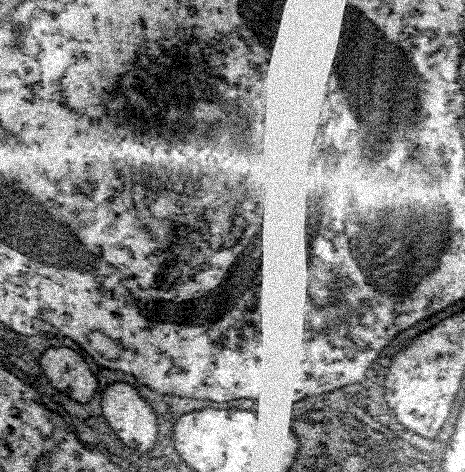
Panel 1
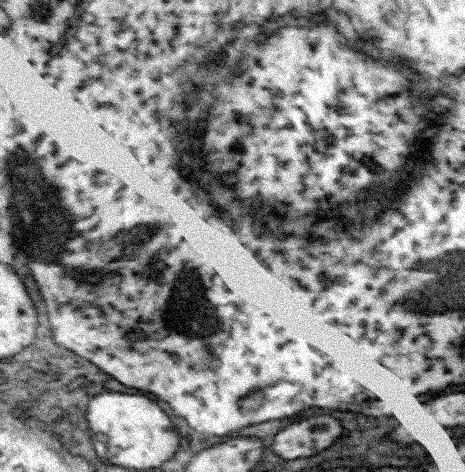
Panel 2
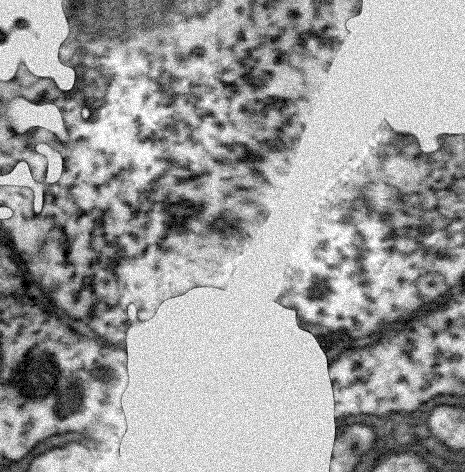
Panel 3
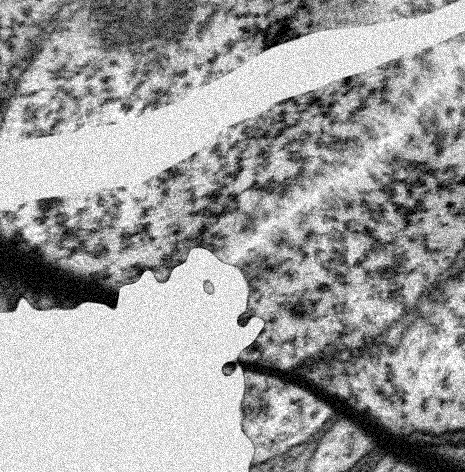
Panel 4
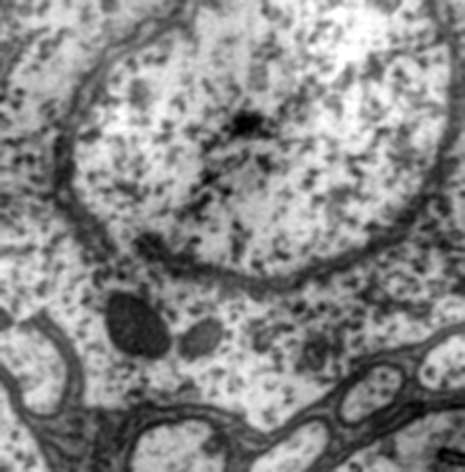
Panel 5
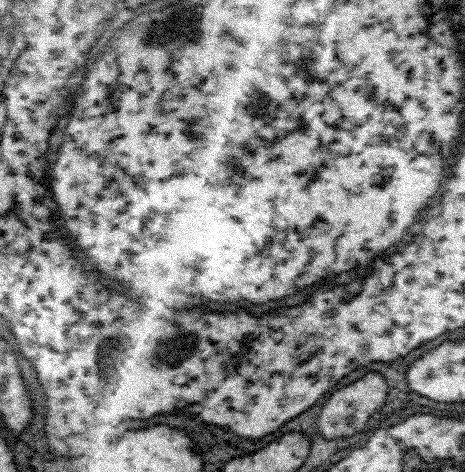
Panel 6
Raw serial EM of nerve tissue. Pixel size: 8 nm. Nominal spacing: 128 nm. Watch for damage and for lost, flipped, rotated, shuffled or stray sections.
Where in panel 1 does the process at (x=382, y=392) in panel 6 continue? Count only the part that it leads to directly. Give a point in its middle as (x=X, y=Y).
(x=66, y=370)

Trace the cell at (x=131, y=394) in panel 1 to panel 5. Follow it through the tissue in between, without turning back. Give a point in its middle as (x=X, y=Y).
(x=279, y=468)

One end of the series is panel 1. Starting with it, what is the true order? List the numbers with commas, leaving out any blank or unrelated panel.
1, 2, 5, 6, 4, 3

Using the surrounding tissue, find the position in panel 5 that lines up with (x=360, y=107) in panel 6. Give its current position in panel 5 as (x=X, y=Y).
(x=370, y=107)

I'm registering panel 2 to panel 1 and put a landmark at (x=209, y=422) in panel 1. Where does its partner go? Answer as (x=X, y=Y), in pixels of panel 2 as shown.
(x=163, y=429)

